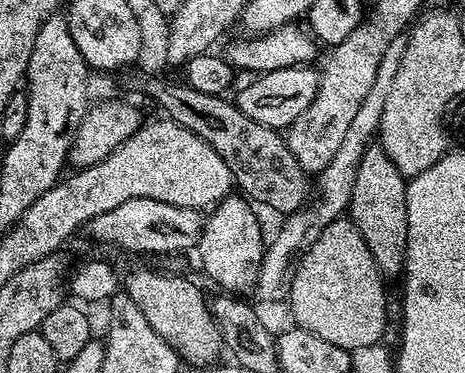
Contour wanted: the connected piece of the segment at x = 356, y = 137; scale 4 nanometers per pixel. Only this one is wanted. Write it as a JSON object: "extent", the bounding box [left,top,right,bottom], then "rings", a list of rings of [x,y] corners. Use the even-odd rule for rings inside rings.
{"extent":[254,35,407,301],"rings":[[[399,35],[385,46],[385,54],[381,54],[381,66],[377,66],[377,78],[373,78],[373,90],[361,102],[353,123],[349,125],[348,132],[337,150],[329,166],[317,176],[317,195],[310,202],[303,205],[296,212],[288,215],[279,233],[270,237],[269,243],[263,250],[263,261],[259,277],[255,283],[254,295],[263,300],[286,301],[291,295],[291,273],[297,263],[297,257],[317,238],[321,238],[321,230],[333,221],[340,219],[350,209],[353,198],[353,182],[357,182],[357,166],[361,166],[361,158],[365,158],[365,150],[376,139],[381,113],[385,110],[385,102],[389,98],[389,90],[393,90],[393,81],[397,79],[397,66],[401,66],[401,54],[405,54],[407,36]],[[319,196],[319,197],[318,197]]]}

